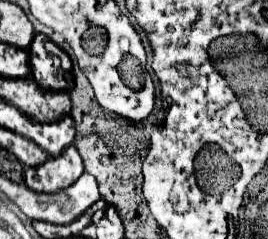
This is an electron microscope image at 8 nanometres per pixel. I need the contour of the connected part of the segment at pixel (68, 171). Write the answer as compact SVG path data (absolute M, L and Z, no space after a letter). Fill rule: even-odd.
M70 145L58 157L50 157L46 163L26 169L24 181L28 189L34 189L38 193L56 193L70 187L82 173L82 159L76 147Z

